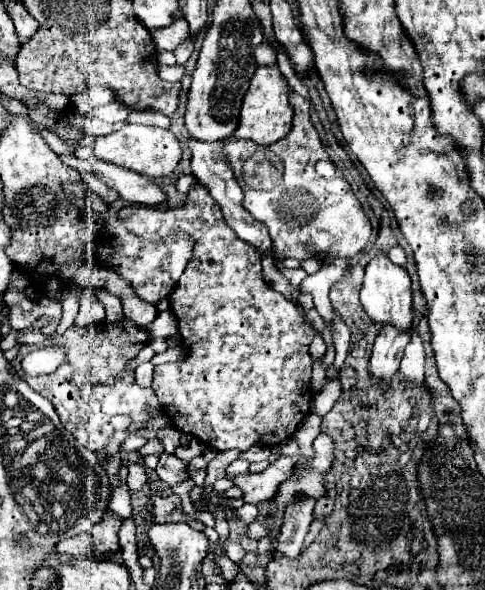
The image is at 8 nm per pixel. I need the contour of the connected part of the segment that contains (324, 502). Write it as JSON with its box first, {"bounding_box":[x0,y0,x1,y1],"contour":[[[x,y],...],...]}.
{"bounding_box":[315,492,333,516],"contour":[[[325,492],[325,496],[319,498],[317,504],[315,504],[315,516],[329,516],[331,510],[333,510],[333,500],[331,500],[329,494]]]}

